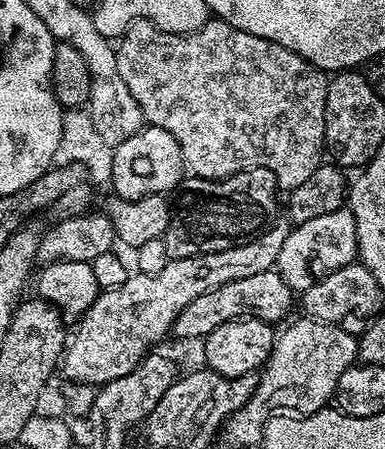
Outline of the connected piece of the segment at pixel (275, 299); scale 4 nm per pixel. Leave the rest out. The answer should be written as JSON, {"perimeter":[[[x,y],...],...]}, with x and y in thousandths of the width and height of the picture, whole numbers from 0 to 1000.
{"perimeter":[[[714,599],[678,604],[678,612],[647,612],[636,621],[605,621],[605,630],[584,630],[553,648],[532,648],[514,666],[501,666],[470,702],[460,702],[449,735],[457,753],[532,753],[574,719],[621,715],[631,706],[655,706],[681,715],[725,719],[725,713],[756,688],[761,646],[751,630]]]}

